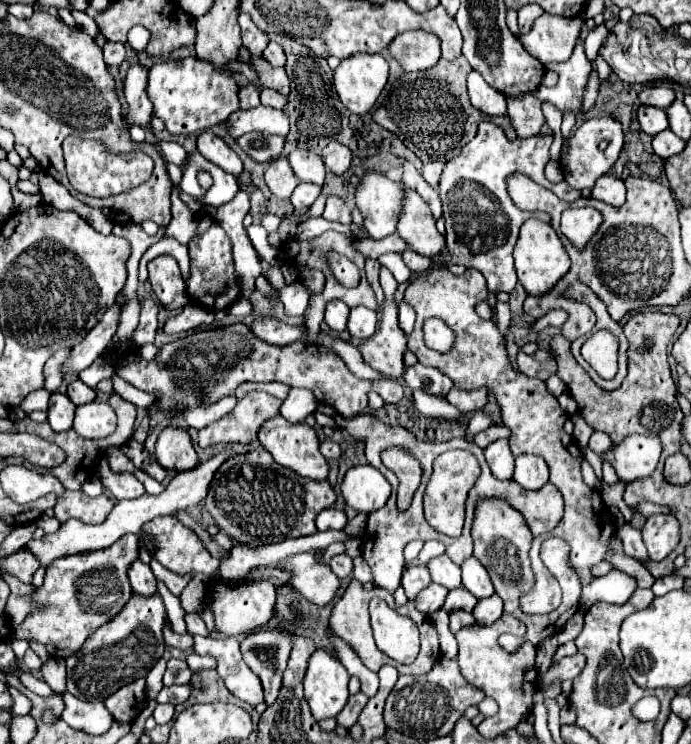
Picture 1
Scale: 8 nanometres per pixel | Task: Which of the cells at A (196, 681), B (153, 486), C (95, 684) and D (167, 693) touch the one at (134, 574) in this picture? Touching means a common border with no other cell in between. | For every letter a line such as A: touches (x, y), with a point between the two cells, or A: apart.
A: apart
B: apart
C: touches (144, 596)
D: apart

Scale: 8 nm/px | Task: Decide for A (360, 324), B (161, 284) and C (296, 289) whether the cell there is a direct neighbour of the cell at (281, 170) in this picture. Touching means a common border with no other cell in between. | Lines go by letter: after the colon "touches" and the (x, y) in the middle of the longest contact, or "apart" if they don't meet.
A: apart
B: apart
C: apart

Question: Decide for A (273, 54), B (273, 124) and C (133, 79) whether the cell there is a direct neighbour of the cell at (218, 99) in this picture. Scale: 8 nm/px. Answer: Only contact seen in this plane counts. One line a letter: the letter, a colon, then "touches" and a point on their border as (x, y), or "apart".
A: apart
B: touches (231, 114)
C: touches (148, 93)

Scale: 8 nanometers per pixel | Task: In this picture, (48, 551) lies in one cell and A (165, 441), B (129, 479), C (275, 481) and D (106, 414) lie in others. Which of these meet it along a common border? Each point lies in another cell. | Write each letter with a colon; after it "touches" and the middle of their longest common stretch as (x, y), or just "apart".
A: touches (189, 469)
B: touches (131, 499)
C: touches (213, 477)
D: apart

